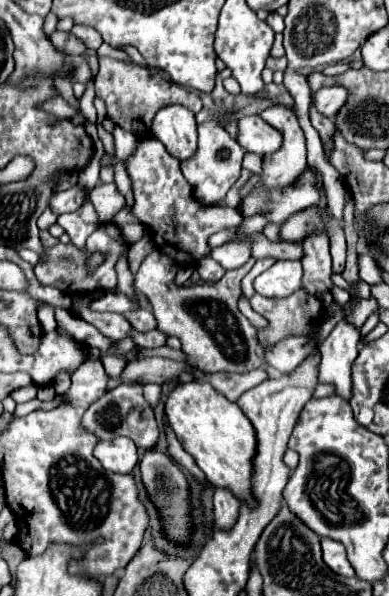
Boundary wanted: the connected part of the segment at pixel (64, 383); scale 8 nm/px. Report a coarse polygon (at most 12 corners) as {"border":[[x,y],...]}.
{"border":[[66,371],[56,376],[53,386],[57,394],[71,386],[71,375]]}

